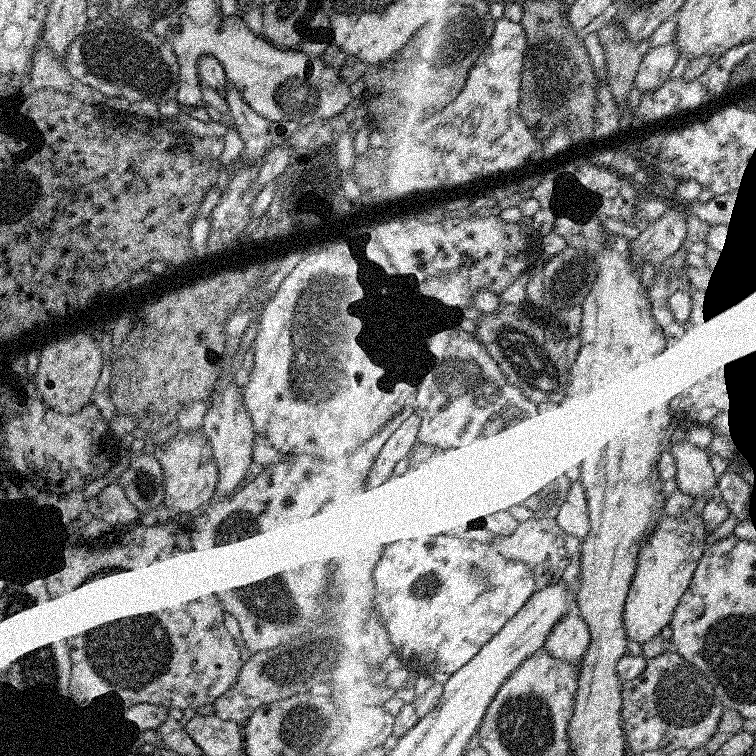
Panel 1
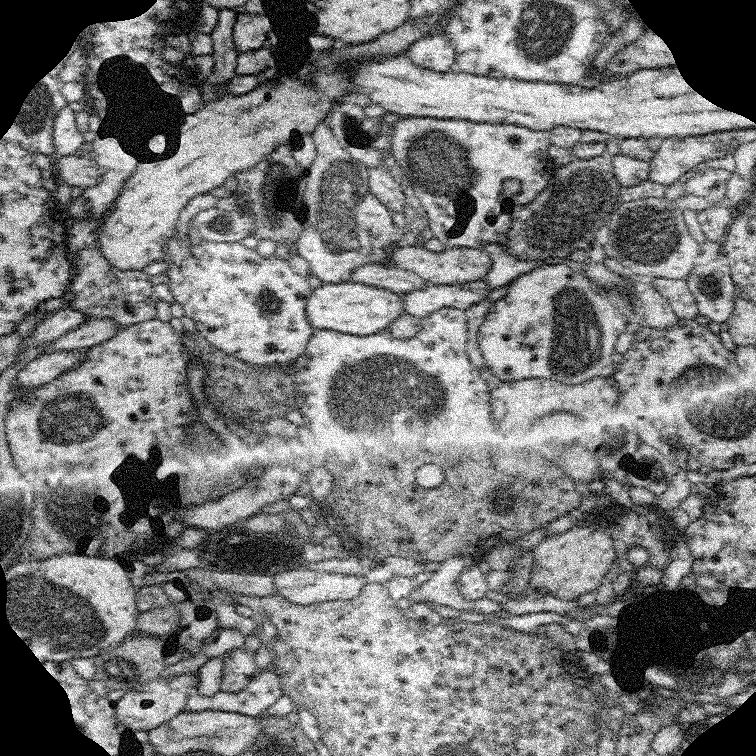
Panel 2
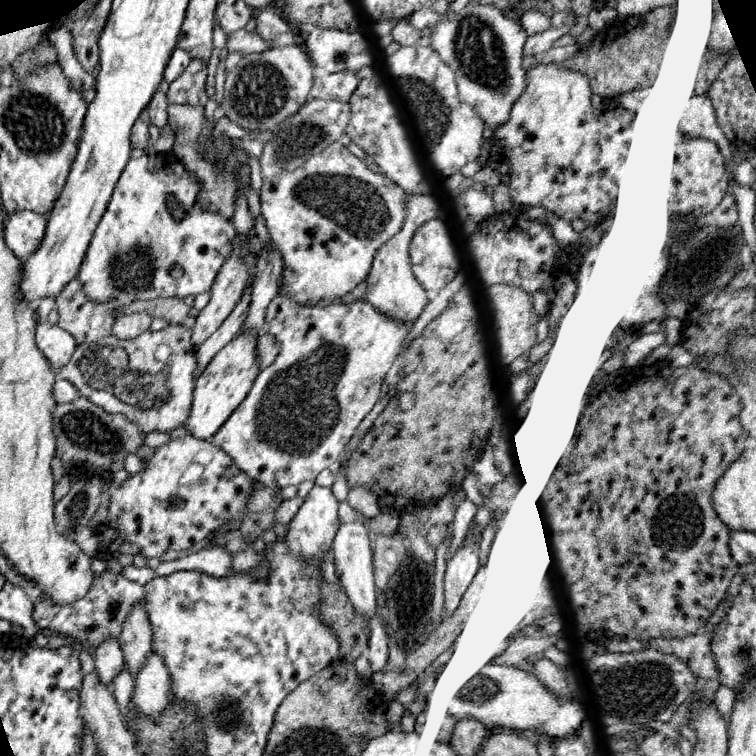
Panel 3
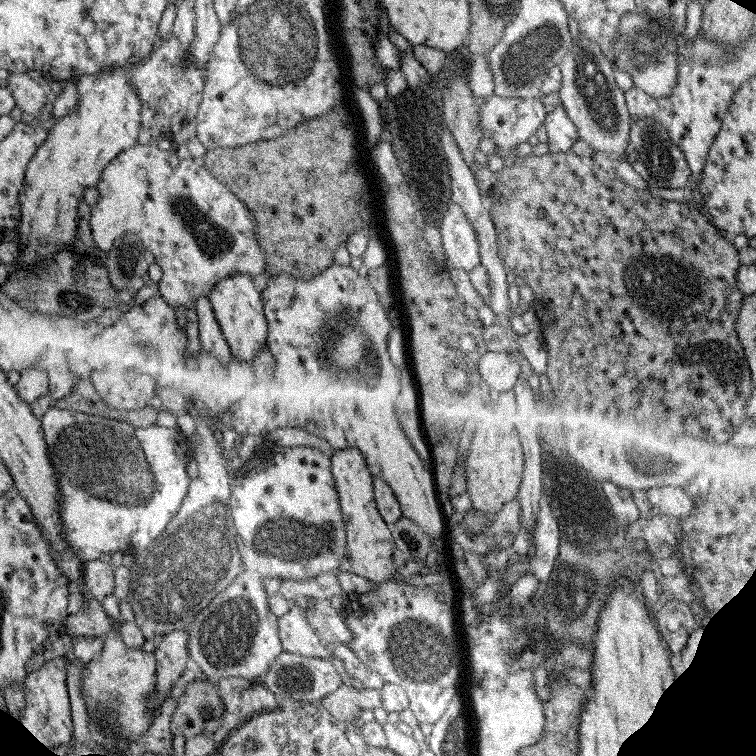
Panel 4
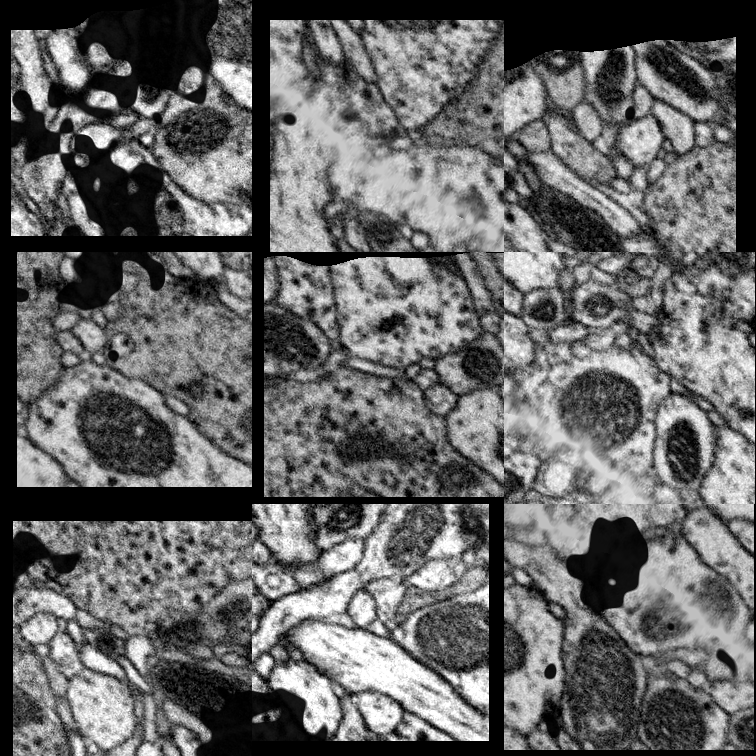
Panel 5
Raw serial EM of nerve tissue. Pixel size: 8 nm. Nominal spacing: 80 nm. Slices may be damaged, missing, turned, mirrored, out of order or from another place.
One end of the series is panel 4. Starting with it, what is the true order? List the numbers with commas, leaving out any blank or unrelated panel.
4, 5, 2, 3, 1

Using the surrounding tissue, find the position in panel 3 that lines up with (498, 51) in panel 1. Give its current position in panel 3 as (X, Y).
(251, 752)

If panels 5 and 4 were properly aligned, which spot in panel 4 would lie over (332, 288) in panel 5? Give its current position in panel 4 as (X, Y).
(721, 128)

